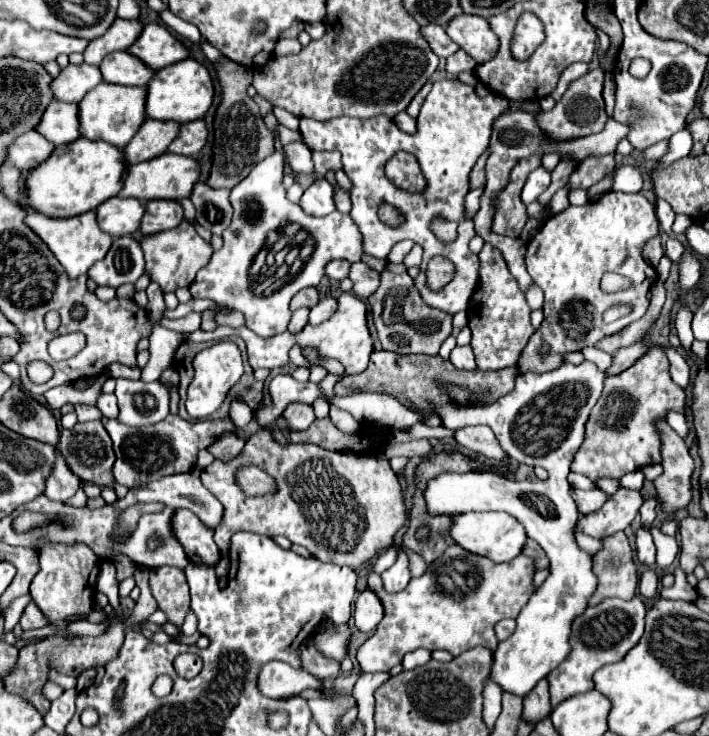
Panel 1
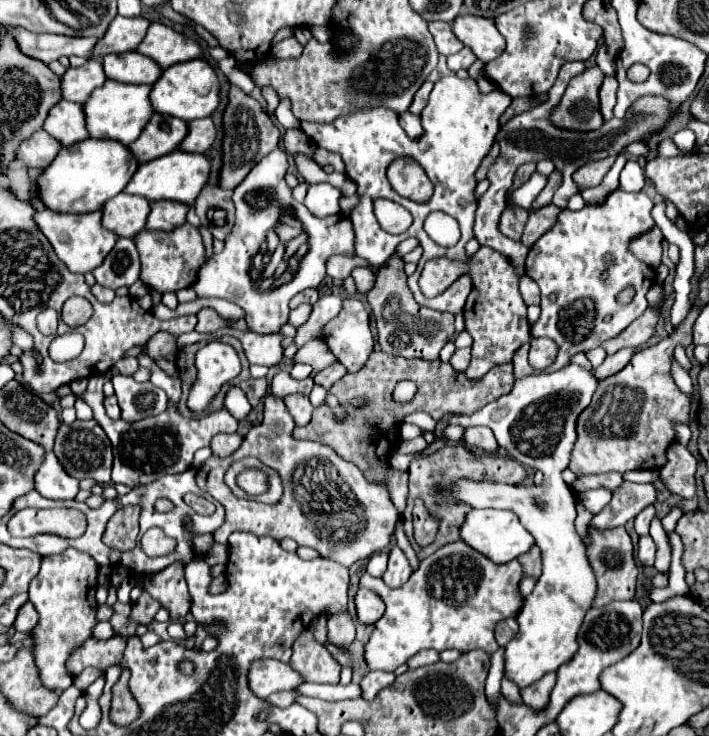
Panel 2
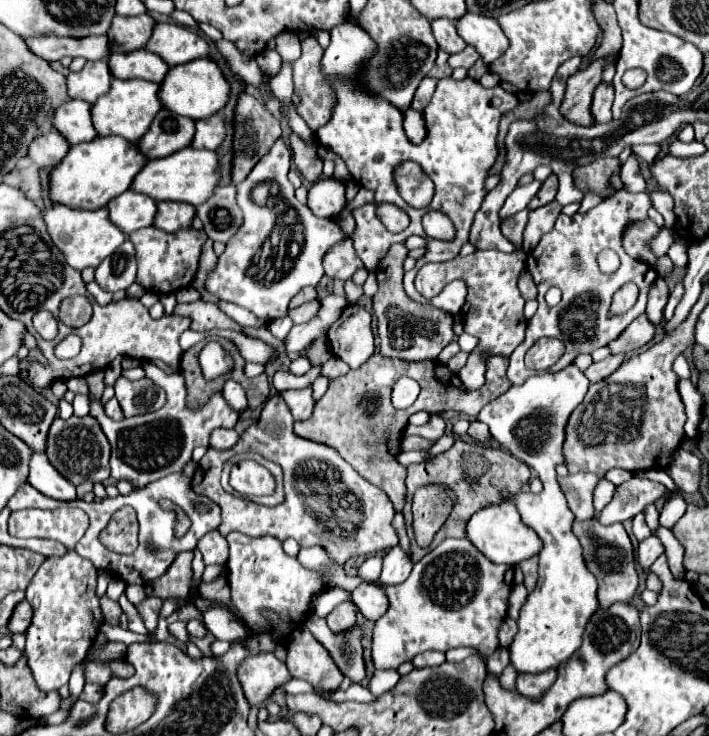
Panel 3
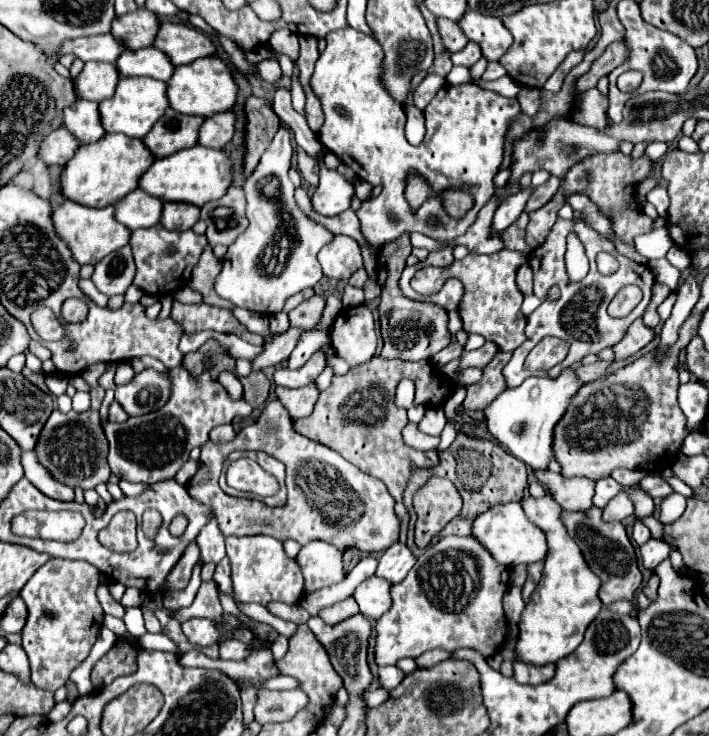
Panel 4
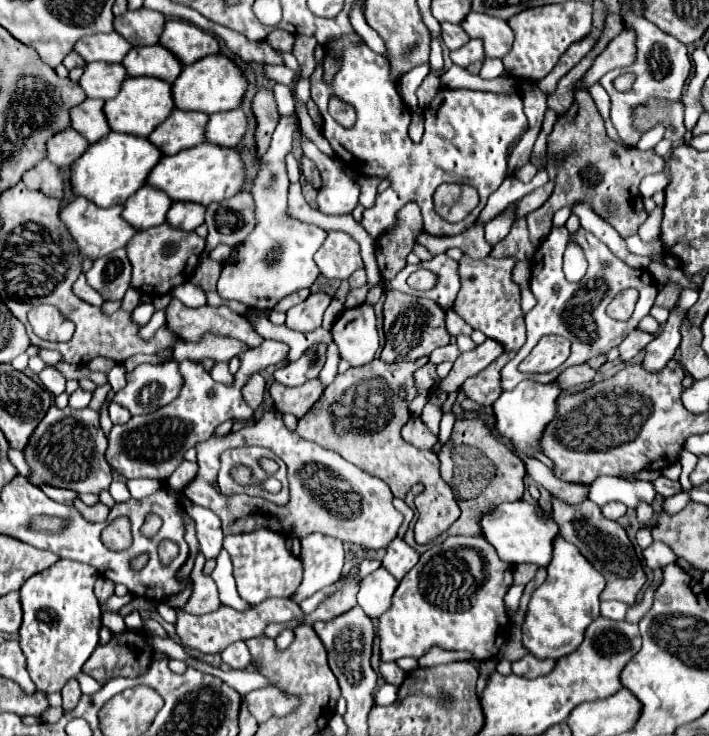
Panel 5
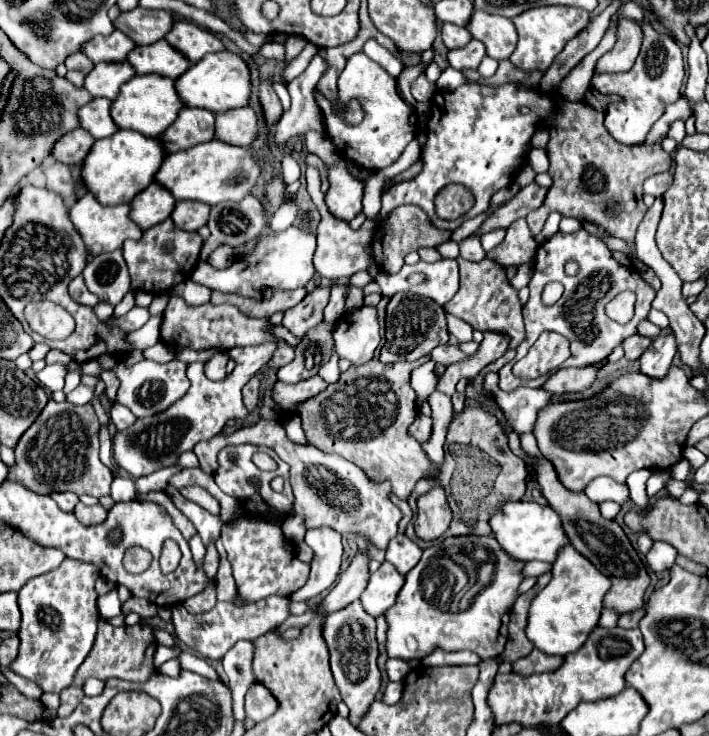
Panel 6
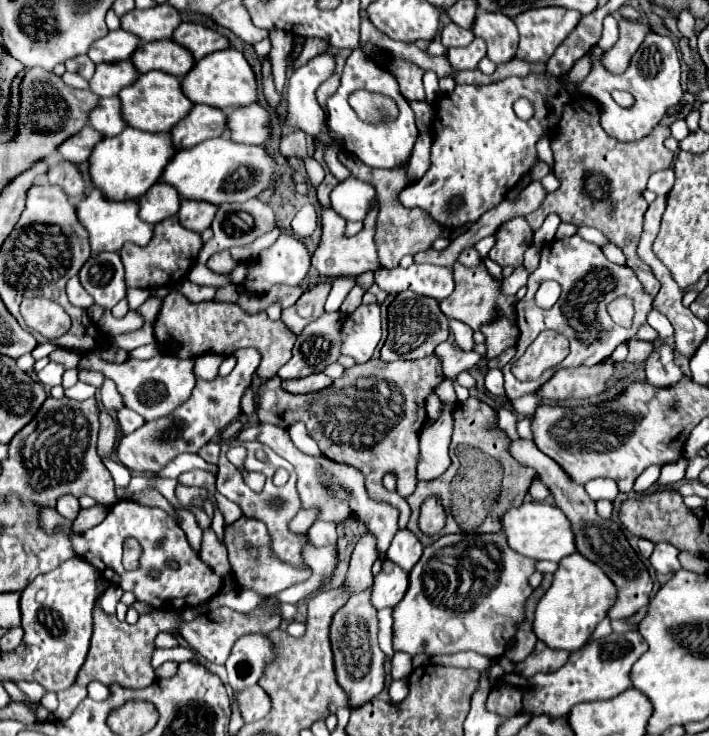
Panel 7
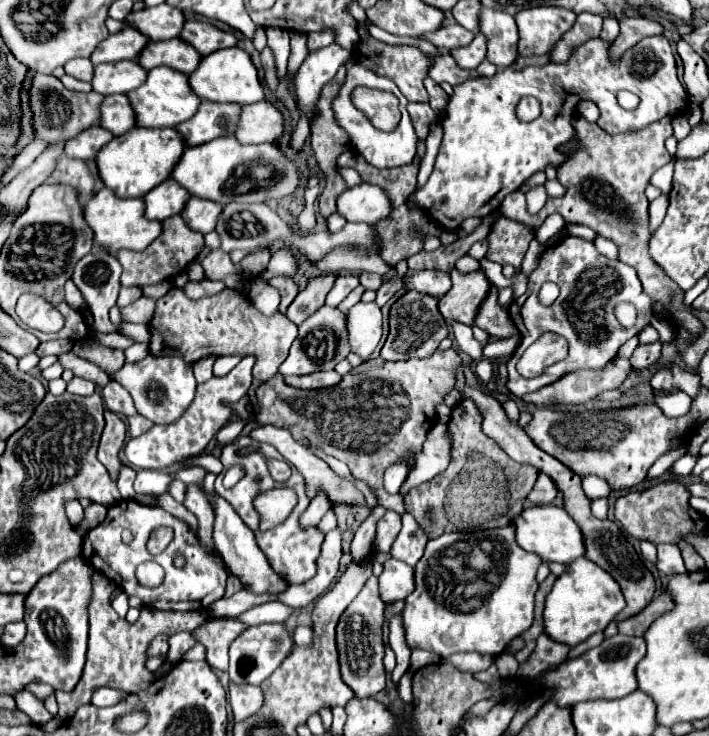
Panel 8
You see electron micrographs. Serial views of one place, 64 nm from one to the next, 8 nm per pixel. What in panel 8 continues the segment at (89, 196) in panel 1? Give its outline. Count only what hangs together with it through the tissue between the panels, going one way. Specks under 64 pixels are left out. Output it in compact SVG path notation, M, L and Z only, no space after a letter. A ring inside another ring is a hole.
M132 128L100 148L96 154L96 168L104 186L116 196L142 198L152 186L158 186L168 178L168 172L180 158L180 152L184 152L184 140L180 140L180 134L174 128Z

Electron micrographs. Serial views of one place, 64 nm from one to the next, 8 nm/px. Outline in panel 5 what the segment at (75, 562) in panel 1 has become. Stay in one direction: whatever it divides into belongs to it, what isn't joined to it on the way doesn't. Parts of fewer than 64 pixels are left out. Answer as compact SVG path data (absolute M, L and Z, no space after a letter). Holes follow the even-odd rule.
M58 560L50 568L34 574L20 588L24 622L20 628L20 646L28 660L28 672L38 690L50 694L60 692L70 678L74 678L98 646L100 632L100 604L94 596L98 570L74 562ZM50 686L50 688L48 688Z

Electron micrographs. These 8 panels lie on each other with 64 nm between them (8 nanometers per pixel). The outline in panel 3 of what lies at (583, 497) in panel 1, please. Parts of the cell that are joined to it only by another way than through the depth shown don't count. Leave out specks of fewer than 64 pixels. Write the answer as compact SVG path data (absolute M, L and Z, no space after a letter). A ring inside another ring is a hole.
M600 480L600 484L594 490L594 498L592 498L596 514L602 512L602 508L612 500L612 494L614 494L614 484L610 484L608 480Z

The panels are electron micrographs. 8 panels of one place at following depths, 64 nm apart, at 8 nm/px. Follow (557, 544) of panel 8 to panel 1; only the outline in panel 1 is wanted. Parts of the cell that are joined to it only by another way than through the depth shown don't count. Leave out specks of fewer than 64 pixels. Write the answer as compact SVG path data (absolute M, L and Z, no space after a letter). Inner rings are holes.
M466 512L452 518L450 526L450 538L464 550L490 558L492 562L508 562L516 554L522 552L522 546L526 542L524 526L516 522L516 518L504 514L504 512Z

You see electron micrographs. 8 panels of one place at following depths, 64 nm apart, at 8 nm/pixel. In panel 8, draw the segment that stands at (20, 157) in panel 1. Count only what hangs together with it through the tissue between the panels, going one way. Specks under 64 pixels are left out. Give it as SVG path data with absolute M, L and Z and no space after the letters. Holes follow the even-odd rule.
M90 126L64 144L64 154L78 160L90 160L108 140L112 140L112 134L108 130L100 126Z

